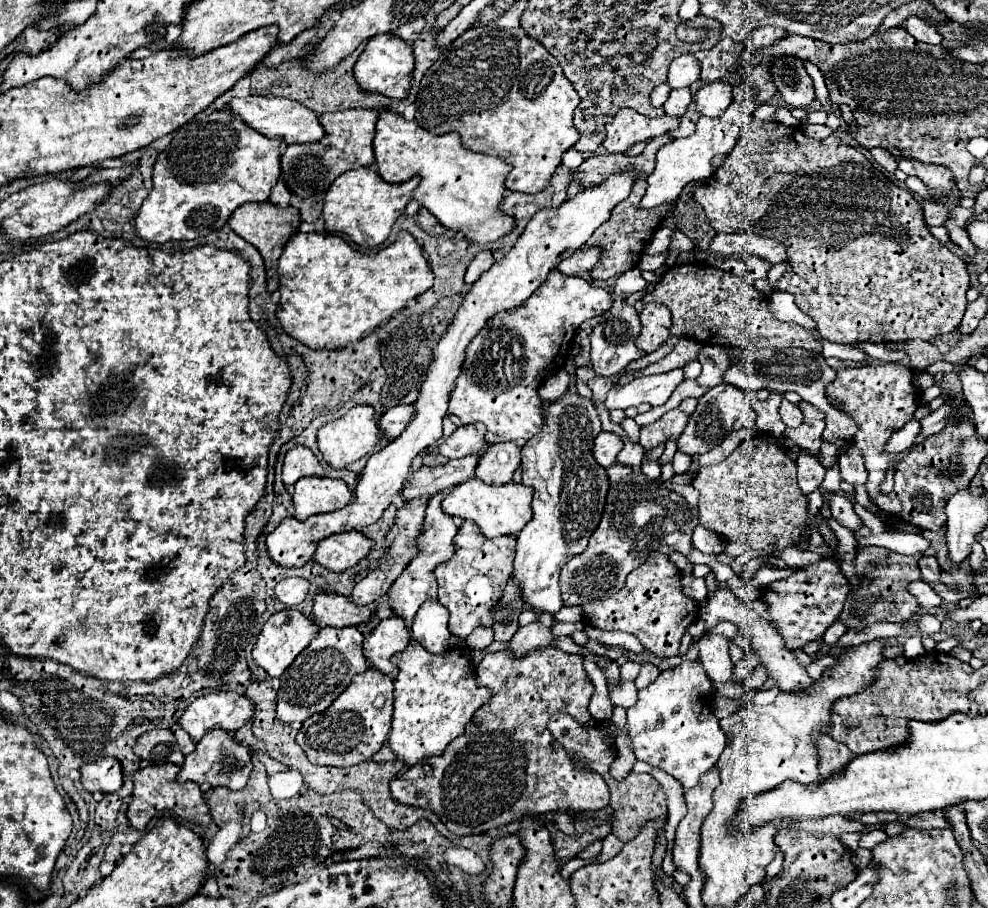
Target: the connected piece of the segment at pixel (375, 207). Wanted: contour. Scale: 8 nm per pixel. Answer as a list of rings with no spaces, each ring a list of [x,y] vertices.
[[[359,167],[339,175],[325,195],[323,219],[325,229],[335,235],[347,235],[353,243],[365,249],[381,245],[399,215],[403,215],[407,203],[413,199],[413,189],[419,185],[419,177],[405,183],[385,183],[373,167]]]

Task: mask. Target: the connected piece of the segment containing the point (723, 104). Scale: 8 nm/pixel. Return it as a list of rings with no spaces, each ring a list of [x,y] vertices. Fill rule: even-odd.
[[[717,81],[703,85],[695,95],[695,105],[701,115],[719,117],[731,103],[731,85]]]

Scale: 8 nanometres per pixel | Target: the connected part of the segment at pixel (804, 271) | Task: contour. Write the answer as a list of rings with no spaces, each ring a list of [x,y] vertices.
[[[753,119],[747,127],[741,129],[741,137],[737,142],[737,147],[733,149],[733,153],[729,153],[727,161],[721,165],[717,175],[711,181],[707,181],[705,185],[697,187],[693,197],[703,207],[711,227],[717,233],[743,233],[743,231],[753,229],[755,221],[759,221],[759,235],[777,239],[785,245],[787,257],[789,257],[787,261],[789,261],[791,269],[783,275],[783,279],[777,283],[777,287],[779,287],[779,291],[791,293],[795,297],[797,307],[817,323],[821,337],[825,337],[833,343],[859,343],[859,341],[903,343],[903,341],[911,341],[911,339],[931,341],[937,335],[945,335],[945,333],[955,331],[963,319],[963,313],[967,307],[965,291],[969,289],[969,273],[967,273],[965,261],[961,257],[957,257],[953,251],[949,251],[941,241],[937,241],[929,233],[929,229],[925,227],[925,221],[923,221],[923,207],[921,207],[921,203],[915,201],[915,197],[909,191],[891,183],[889,177],[881,169],[877,169],[861,149],[847,145],[845,141],[841,141],[835,135],[829,135],[825,141],[815,141],[815,139],[809,139],[799,129],[791,129],[781,123],[767,123],[767,121]]]

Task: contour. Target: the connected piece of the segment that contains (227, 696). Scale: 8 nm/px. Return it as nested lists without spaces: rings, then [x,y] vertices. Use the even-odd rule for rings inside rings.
[[[233,691],[225,693],[209,693],[195,699],[179,719],[179,725],[193,737],[193,741],[201,741],[201,737],[211,729],[237,731],[253,717],[255,705],[245,695],[237,695]]]

